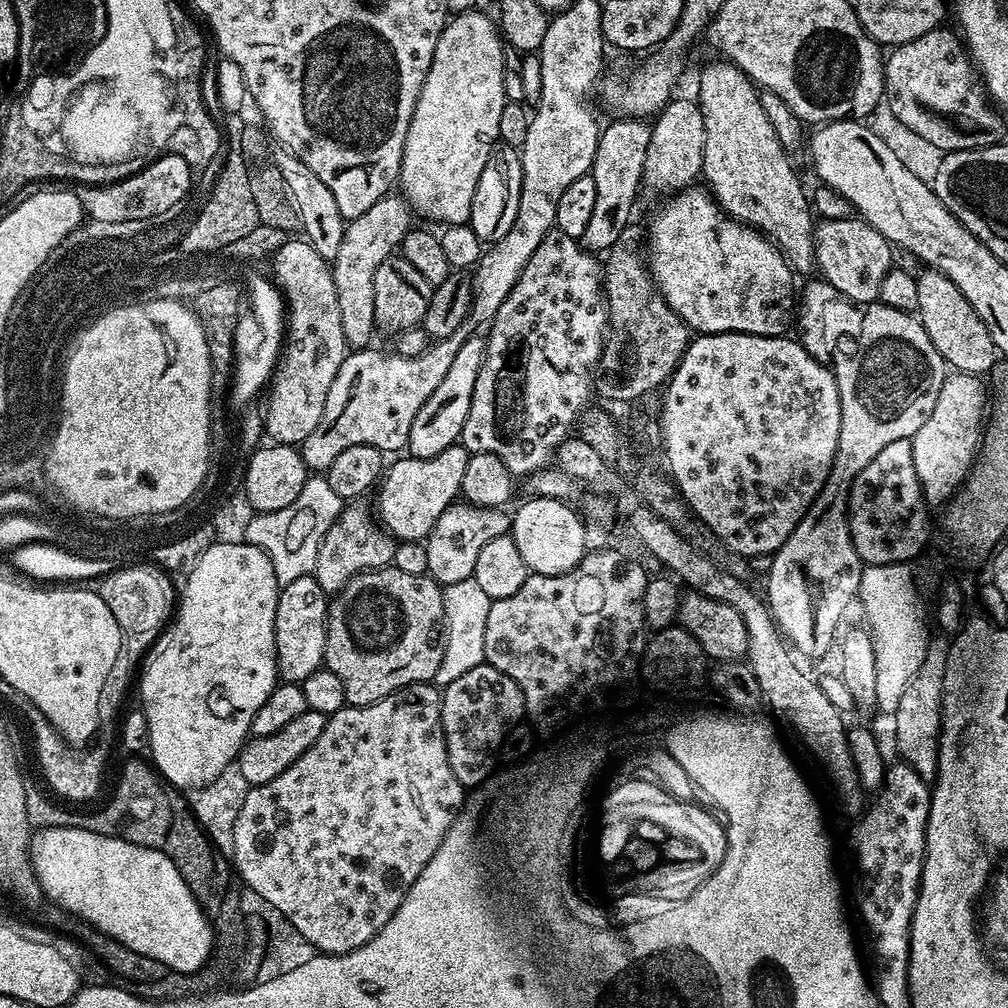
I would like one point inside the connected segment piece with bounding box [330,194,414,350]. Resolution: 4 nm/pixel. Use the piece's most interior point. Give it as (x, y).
(368, 239)

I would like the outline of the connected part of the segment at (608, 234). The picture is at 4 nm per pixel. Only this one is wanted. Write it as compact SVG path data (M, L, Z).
M616 118L613 121L613 124L605 123L601 127L590 173L594 178L594 211L582 243L593 254L607 253L633 223L632 211L636 208L636 195L642 192L646 150L652 133L652 124L644 118Z

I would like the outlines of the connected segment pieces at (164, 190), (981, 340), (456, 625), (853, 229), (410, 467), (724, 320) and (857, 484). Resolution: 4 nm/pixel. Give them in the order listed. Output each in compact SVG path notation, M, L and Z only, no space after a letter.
M159 156L144 167L141 172L133 172L122 180L113 180L110 184L80 186L80 193L85 215L100 222L128 222L149 216L164 216L171 209L180 205L177 197L185 197L185 184L188 184L188 171L192 167L180 156Z
M924 270L924 273L919 273L916 276L916 285L916 312L926 334L930 334L930 342L934 342L934 350L942 354L949 369L983 377L996 365L998 353L994 346L994 338L990 338L990 330L986 330L986 322L982 322L974 306L966 302L966 294L962 294L962 290L958 290L958 286L954 286L954 282L946 278L946 274L935 270Z
M471 578L443 585L442 606L444 607L444 623L442 625L442 651L438 670L434 680L443 686L454 682L466 674L466 670L474 670L474 666L485 663L484 659L484 630L486 628L486 614L490 612L492 597L478 586L478 582Z
M851 215L837 220L821 219L815 225L812 244L816 248L815 267L818 272L820 268L819 275L834 290L857 306L867 306L879 301L882 278L886 278L888 269L894 264L894 248L887 238L874 230L874 226Z
M454 443L446 450L442 450L442 454L434 454L434 458L414 458L413 456L405 455L403 457L404 460L396 460L393 464L391 461L383 473L382 483L378 488L378 491L380 490L380 497L377 498L376 504L374 503L379 523L397 541L423 541L427 538L434 522L442 514L442 510L446 510L460 496L462 474L466 474L466 462L469 455L470 453L459 443Z
M689 186L681 188L672 196L656 213L652 216L652 225L649 226L648 232L646 228L646 263L648 271L652 274L652 280L656 283L656 288L662 294L662 298L670 306L670 310L674 310L674 314L678 314L678 318L682 318L682 322L687 324L693 333L703 334L705 332L741 332L742 334L758 334L759 336L783 336L789 331L790 325L794 320L794 294L792 298L792 279L794 273L788 267L784 256L780 253L780 249L768 239L762 232L757 232L755 228L749 224L741 223L728 216L727 213L716 203L716 199L712 197L707 187Z
M899 440L890 442L890 446L882 446L878 454L863 468L853 480L848 494L848 531L852 536L852 545L865 565L902 564L912 562L916 555L923 553L926 541L930 536L930 528L924 525L926 505L920 495L919 487L914 486L912 471L912 441Z

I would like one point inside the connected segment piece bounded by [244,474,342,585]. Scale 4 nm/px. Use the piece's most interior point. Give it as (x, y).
(290, 537)

